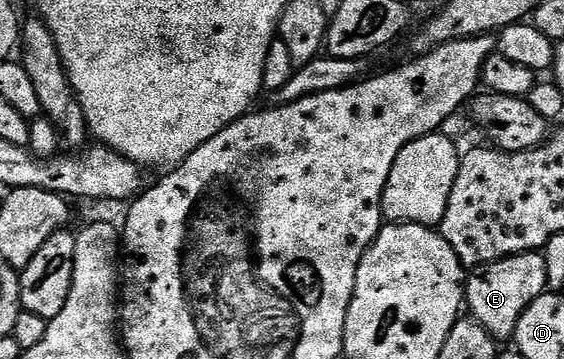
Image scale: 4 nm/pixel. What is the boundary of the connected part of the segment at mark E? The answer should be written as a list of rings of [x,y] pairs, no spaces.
[[[543,253],[515,254],[485,266],[475,267],[466,278],[466,310],[497,340],[515,339],[518,320],[525,308],[548,290],[546,260]]]

